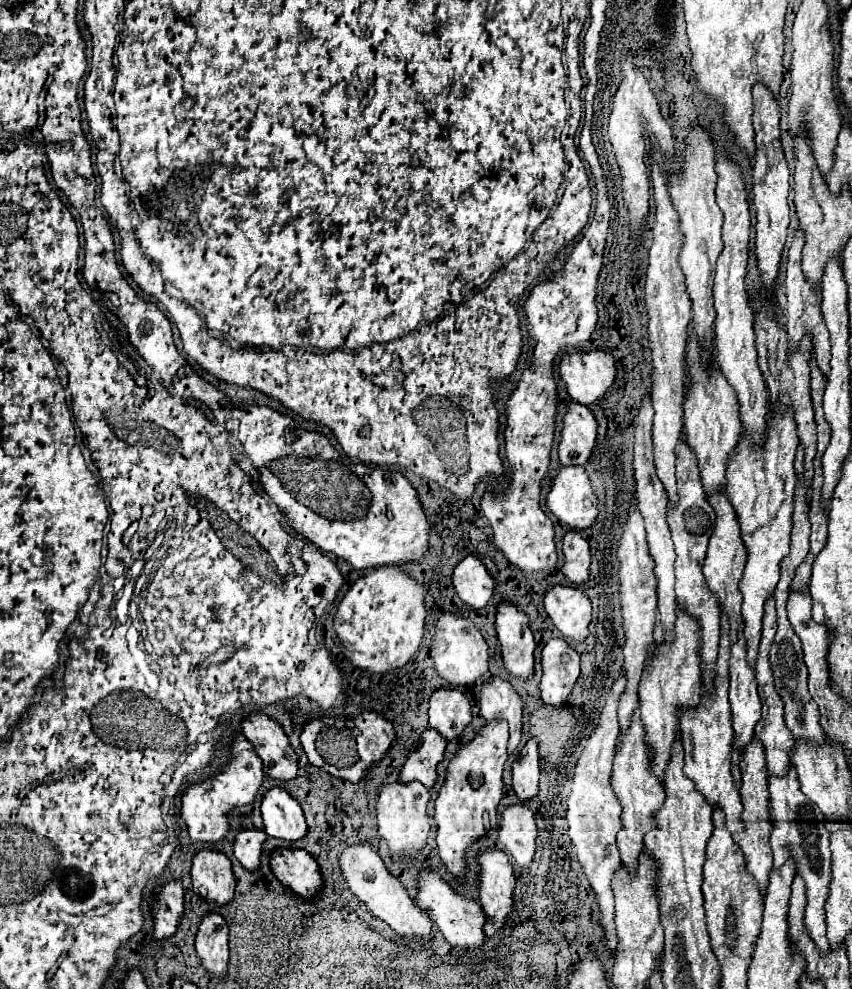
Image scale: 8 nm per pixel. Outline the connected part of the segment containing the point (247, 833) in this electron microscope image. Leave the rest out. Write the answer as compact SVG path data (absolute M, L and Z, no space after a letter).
M247 827L243 833L235 837L235 857L251 873L257 873L261 869L261 849L265 839L267 835L253 827Z

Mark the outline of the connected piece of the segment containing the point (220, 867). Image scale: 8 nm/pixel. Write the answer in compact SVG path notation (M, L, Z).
M199 851L191 867L193 887L199 887L209 903L225 907L235 895L235 875L231 861L221 851Z

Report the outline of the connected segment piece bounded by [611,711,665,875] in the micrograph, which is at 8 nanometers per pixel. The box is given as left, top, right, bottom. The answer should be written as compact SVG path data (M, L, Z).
M635 711L631 727L623 735L621 747L615 753L611 785L613 785L613 791L617 793L617 797L623 805L623 815L621 815L623 829L617 833L617 847L621 851L621 859L623 859L625 869L633 875L637 871L637 865L639 865L637 859L643 853L643 837L645 837L645 833L657 829L655 815L661 809L661 803L665 801L665 791L663 791L661 783L657 783L655 775L649 775L649 751L645 751L639 711Z

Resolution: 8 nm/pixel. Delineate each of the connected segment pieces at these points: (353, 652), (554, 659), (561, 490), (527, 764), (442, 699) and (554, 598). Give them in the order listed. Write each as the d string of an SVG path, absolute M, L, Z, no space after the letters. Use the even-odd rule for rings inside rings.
M381 567L353 583L335 615L343 655L363 671L385 673L403 667L421 645L425 627L423 587L397 567Z
M549 639L543 647L541 699L547 705L563 705L581 675L579 653L563 639Z
M561 467L547 495L549 511L575 531L589 529L599 515L597 497L583 467Z
M529 739L513 763L513 791L521 801L529 801L539 793L537 739Z
M437 689L429 699L429 727L439 731L447 741L463 733L471 725L471 703L457 689Z
M563 585L551 587L545 593L545 611L567 639L581 643L589 637L591 601L583 591Z

